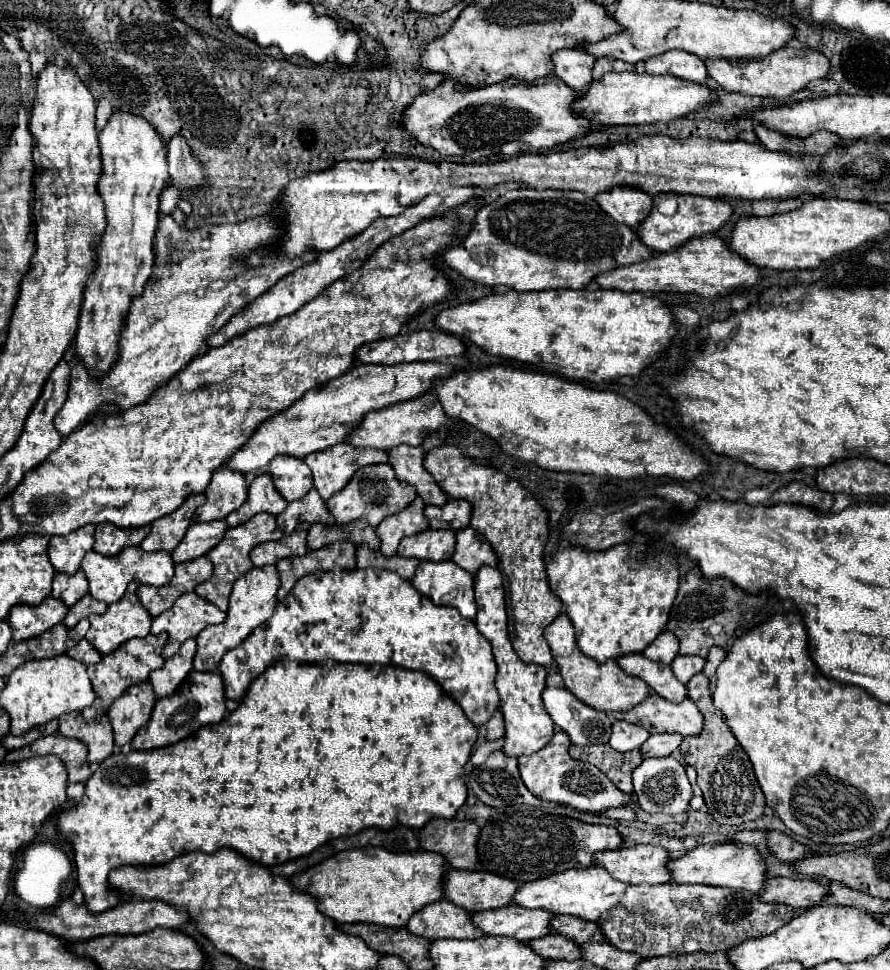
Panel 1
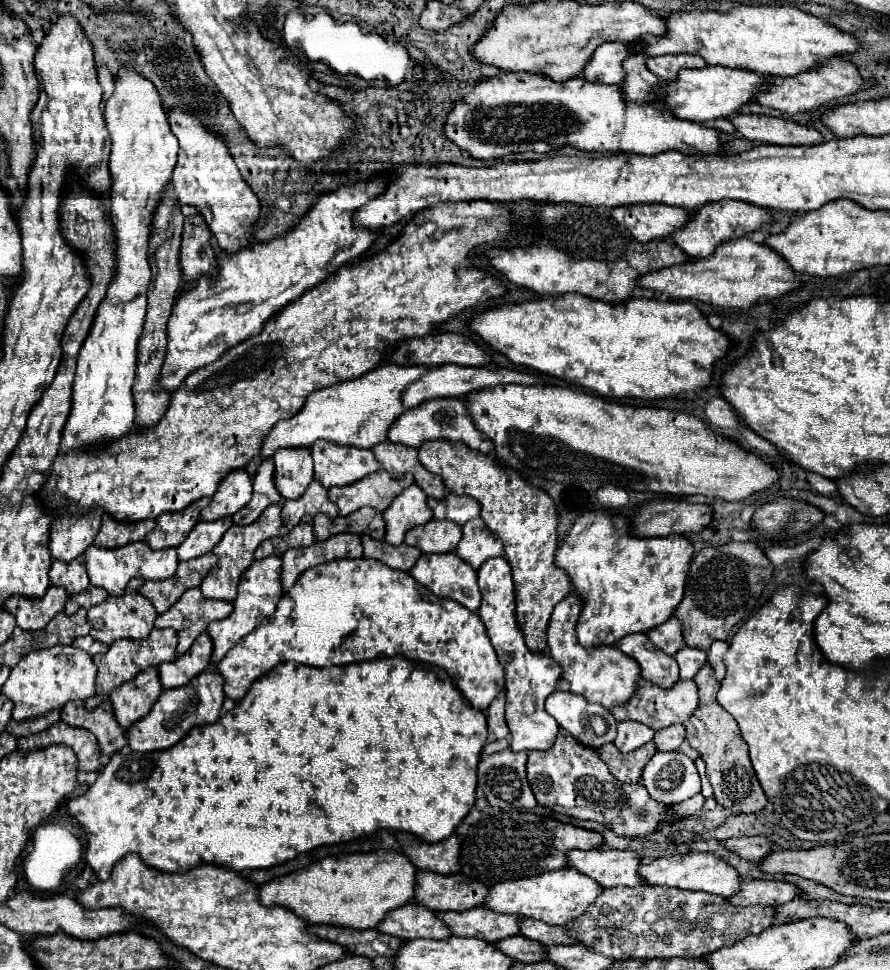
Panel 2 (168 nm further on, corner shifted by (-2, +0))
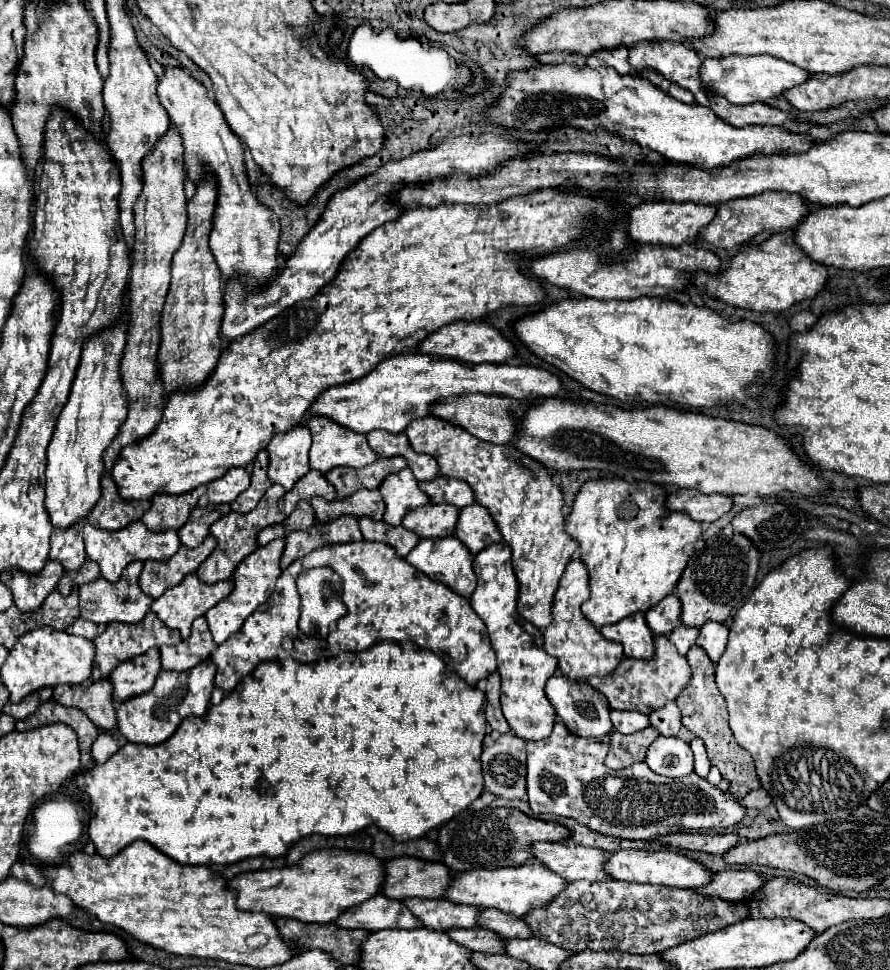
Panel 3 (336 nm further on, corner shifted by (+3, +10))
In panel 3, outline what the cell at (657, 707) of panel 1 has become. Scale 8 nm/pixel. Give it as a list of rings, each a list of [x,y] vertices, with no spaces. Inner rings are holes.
[[[655,636],[655,656],[649,660],[635,660],[635,658],[623,658],[619,666],[609,676],[591,676],[589,684],[599,690],[613,710],[637,710],[641,714],[651,714],[653,710],[665,706],[667,702],[675,700],[677,694],[687,686],[691,678],[691,668],[677,652],[677,648],[669,642],[667,636]]]

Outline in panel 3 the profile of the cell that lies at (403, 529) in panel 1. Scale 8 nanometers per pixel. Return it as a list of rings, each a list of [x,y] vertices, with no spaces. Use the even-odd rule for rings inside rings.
[[[403,468],[401,472],[387,476],[381,482],[379,492],[387,506],[383,522],[387,522],[391,526],[399,526],[403,516],[409,510],[425,506],[429,502],[429,496],[417,486],[417,480],[409,468]]]

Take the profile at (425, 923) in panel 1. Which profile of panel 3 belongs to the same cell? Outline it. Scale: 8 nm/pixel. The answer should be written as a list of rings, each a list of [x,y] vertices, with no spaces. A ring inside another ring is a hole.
[[[379,894],[341,912],[335,924],[339,928],[363,928],[367,932],[385,928],[421,928],[419,920],[415,920],[399,900],[387,900]]]

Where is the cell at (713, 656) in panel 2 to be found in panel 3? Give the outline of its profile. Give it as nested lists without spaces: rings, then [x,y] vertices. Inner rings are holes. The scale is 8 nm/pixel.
[[[703,624],[701,634],[697,638],[697,644],[707,652],[707,656],[711,658],[711,662],[717,662],[719,656],[725,652],[727,646],[727,626],[725,624]]]

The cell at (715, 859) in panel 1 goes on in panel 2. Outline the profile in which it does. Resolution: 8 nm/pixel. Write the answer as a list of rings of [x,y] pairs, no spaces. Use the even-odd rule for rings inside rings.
[[[688,852],[688,854],[678,854],[678,856],[668,856],[668,858],[656,858],[648,864],[640,866],[640,874],[646,884],[652,886],[674,886],[674,888],[684,888],[684,890],[704,890],[710,894],[718,894],[724,898],[730,898],[740,890],[742,878],[738,870],[730,864],[726,864],[718,854],[712,852]]]

